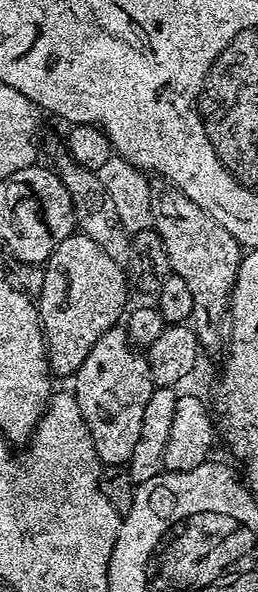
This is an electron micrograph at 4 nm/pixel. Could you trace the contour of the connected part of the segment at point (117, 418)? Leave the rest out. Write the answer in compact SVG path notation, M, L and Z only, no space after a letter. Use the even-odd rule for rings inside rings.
M117 325L94 341L94 349L86 353L86 361L76 370L74 382L78 409L82 409L101 464L109 467L127 464L130 453L134 453L138 432L142 430L142 416L154 390L147 354L134 346L123 326Z

